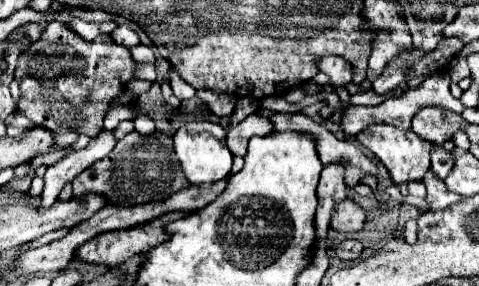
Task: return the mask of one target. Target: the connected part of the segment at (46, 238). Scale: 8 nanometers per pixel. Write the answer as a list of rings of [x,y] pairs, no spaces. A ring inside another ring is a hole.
[[[61,228],[59,230],[51,231],[49,233],[46,233],[42,237],[27,244],[26,248],[35,249],[36,247],[46,245],[54,240],[58,240],[58,239],[64,237],[64,235],[66,235],[66,233],[68,233],[68,229],[66,229],[66,228]]]

